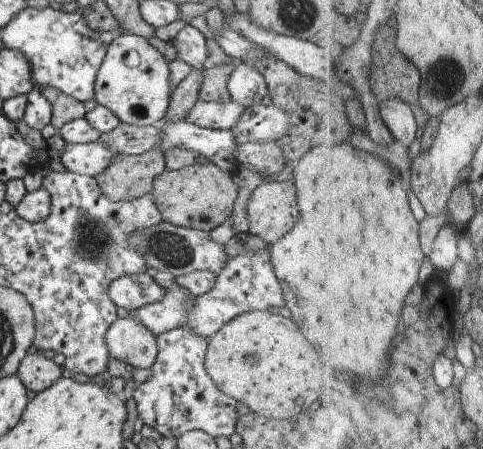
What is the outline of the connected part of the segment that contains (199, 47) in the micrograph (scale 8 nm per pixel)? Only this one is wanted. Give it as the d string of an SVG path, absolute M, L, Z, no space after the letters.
M185 24L171 42L177 51L176 59L185 61L193 68L201 68L208 64L205 40L205 36L199 29Z

